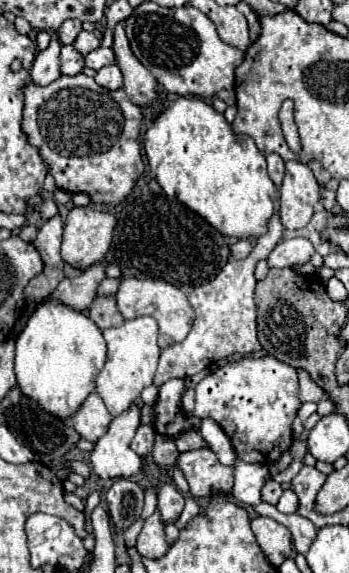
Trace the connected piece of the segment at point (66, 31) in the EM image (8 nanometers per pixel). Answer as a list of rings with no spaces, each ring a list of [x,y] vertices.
[[[68,19],[58,27],[58,39],[60,39],[62,45],[72,45],[80,31],[82,31],[82,21]]]

